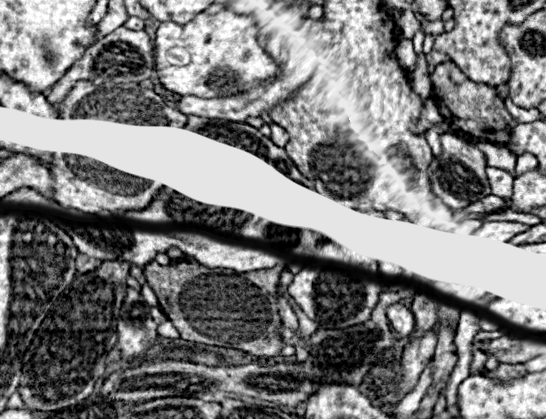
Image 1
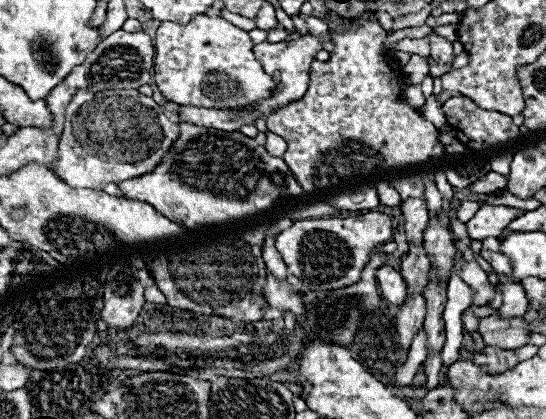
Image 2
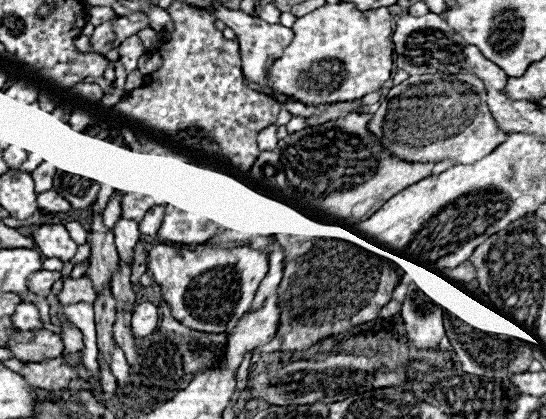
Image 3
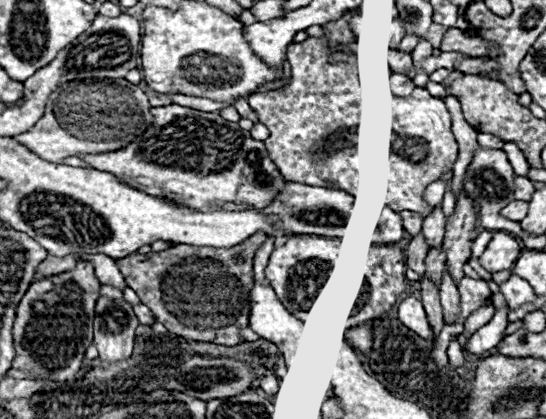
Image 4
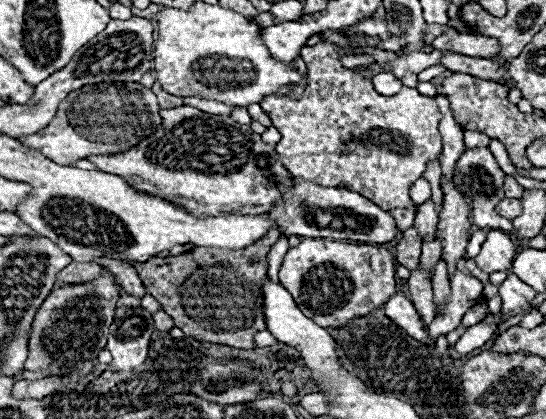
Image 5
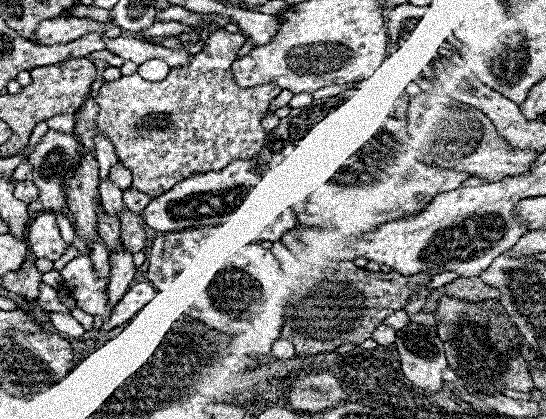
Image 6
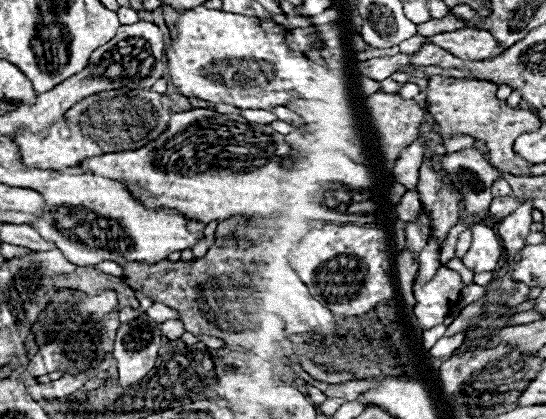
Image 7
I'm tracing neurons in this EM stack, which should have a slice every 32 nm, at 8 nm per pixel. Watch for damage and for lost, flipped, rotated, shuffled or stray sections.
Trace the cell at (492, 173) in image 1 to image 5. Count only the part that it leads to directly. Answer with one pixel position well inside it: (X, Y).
(514, 189)

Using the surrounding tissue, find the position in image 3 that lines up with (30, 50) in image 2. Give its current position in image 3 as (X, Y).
(521, 29)

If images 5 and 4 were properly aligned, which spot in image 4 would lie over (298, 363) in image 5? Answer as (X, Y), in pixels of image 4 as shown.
(279, 359)

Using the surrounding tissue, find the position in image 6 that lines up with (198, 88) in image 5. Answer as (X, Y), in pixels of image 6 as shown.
(343, 74)

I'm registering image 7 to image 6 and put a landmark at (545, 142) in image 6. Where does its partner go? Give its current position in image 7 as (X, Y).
(11, 130)

